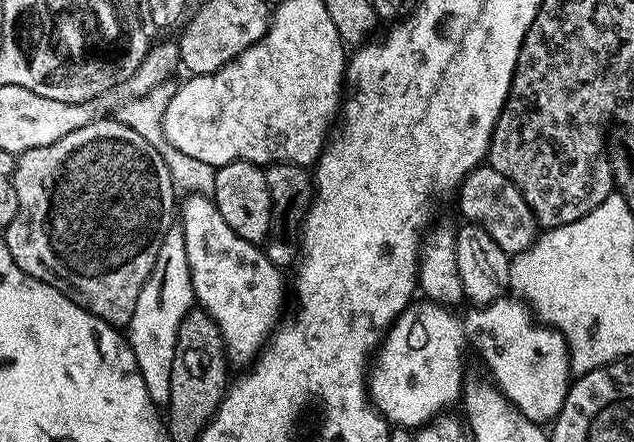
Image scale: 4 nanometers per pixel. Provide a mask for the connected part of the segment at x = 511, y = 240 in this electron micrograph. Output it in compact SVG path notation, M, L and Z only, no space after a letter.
M480 165L463 181L457 192L459 211L468 224L478 224L484 232L491 235L493 241L507 252L508 256L516 255L529 249L537 238L535 215L529 209L525 197L509 177L497 173L489 165Z

